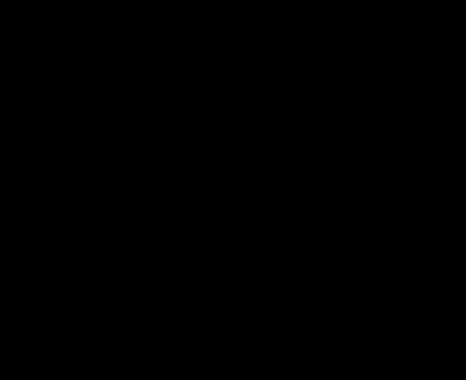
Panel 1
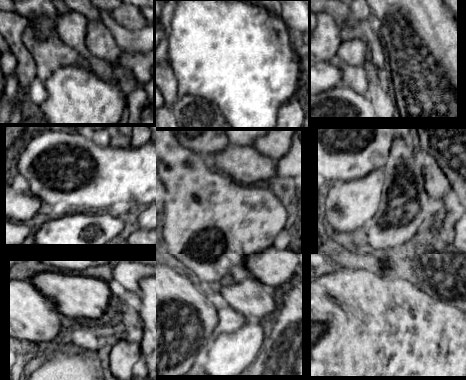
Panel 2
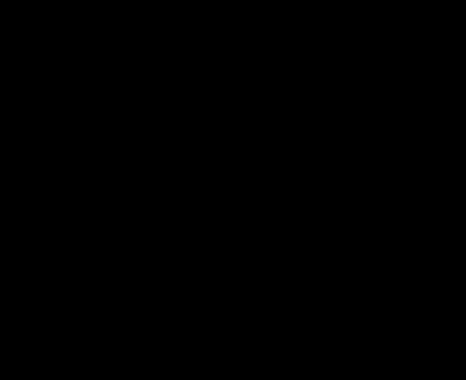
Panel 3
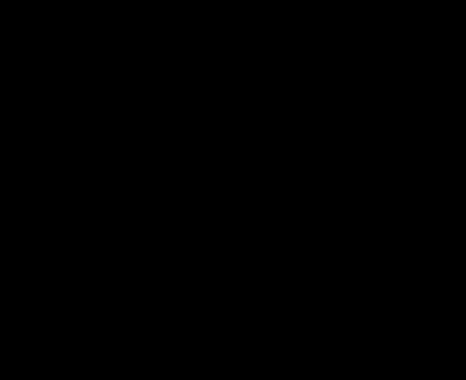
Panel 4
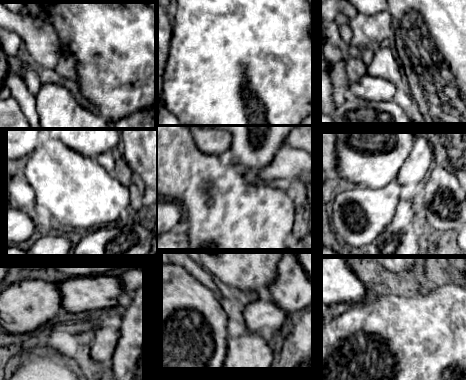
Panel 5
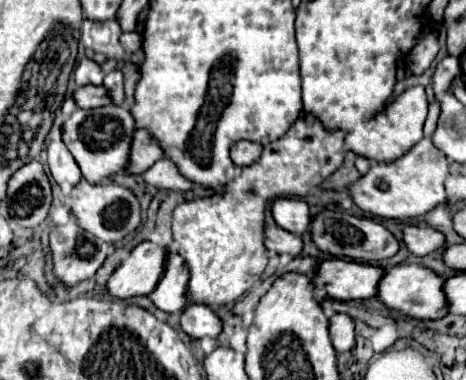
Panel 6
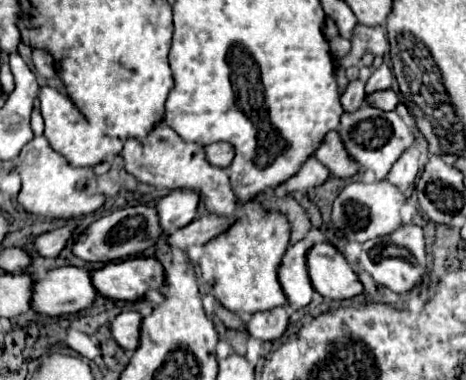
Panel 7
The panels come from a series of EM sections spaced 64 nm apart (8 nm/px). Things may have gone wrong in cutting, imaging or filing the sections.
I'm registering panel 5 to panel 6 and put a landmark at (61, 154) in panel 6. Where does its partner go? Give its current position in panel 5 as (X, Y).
(418, 162)

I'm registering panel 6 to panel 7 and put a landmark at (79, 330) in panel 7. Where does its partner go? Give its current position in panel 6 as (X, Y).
(385, 326)

